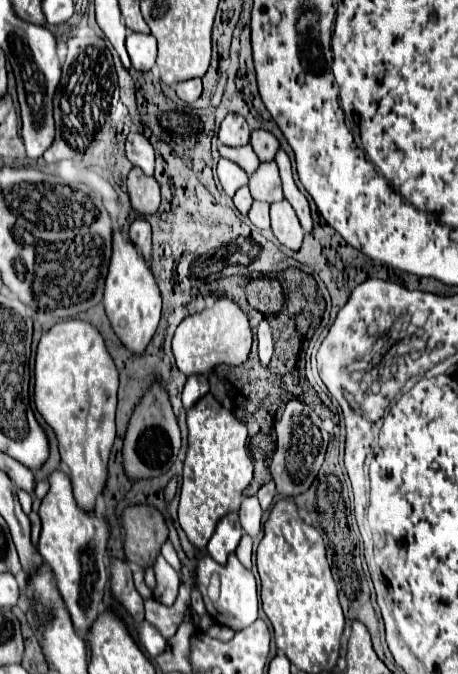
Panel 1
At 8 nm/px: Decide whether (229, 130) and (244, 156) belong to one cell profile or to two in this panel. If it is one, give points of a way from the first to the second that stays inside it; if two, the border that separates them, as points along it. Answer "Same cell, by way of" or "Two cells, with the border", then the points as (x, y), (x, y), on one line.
Two cells, with the border (219, 143), (225, 144), (229, 147), (240, 147), (250, 143)

